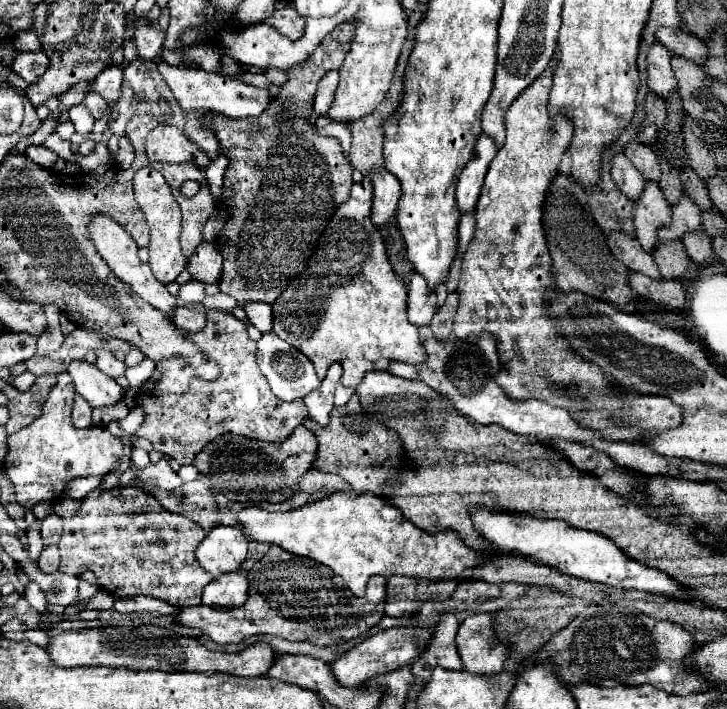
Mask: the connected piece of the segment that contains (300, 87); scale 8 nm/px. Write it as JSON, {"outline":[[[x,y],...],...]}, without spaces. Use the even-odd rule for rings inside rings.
{"outline":[[[346,21],[328,33],[304,63],[294,65],[286,71],[286,83],[280,87],[278,95],[268,103],[262,115],[244,119],[232,119],[220,113],[210,115],[210,125],[220,141],[222,155],[232,161],[224,173],[220,205],[226,207],[228,217],[214,241],[224,257],[224,269],[218,287],[222,293],[232,295],[240,307],[248,301],[276,301],[280,291],[306,267],[306,261],[336,207],[350,197],[352,165],[344,155],[340,141],[316,133],[316,125],[310,115],[314,113],[314,93],[318,79],[326,71],[340,67],[344,53],[348,53],[352,45],[354,33],[356,21]],[[240,229],[244,229],[244,253],[232,253],[232,237],[236,237]]]}

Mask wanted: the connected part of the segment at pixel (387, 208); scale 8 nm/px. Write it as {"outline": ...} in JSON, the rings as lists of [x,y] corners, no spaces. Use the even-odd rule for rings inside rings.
{"outline":[[[382,167],[372,169],[370,181],[374,187],[372,199],[372,221],[374,225],[386,225],[396,213],[396,203],[400,199],[400,183],[398,179]]]}

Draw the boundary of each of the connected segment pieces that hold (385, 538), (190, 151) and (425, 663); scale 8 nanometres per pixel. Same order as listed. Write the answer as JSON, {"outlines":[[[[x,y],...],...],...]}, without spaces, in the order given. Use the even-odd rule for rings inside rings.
{"outlines":[[[[338,491],[290,511],[268,511],[260,505],[248,505],[236,511],[236,517],[244,525],[244,533],[254,541],[278,545],[284,551],[328,565],[356,597],[364,595],[370,575],[408,575],[446,581],[458,579],[464,569],[478,563],[476,551],[466,547],[456,531],[428,533],[404,519],[398,507],[384,503],[374,493],[356,495]]],[[[158,125],[146,139],[146,153],[154,161],[162,163],[180,163],[192,161],[200,169],[204,169],[210,159],[204,153],[198,153],[196,145],[188,141],[188,137],[174,125]]],[[[442,613],[438,615],[438,621],[428,629],[432,631],[432,637],[422,649],[422,653],[416,657],[416,661],[412,661],[412,673],[420,679],[426,679],[428,675],[432,675],[432,669],[438,665],[444,669],[460,671],[462,661],[458,657],[454,643],[458,619],[452,613]]]]}

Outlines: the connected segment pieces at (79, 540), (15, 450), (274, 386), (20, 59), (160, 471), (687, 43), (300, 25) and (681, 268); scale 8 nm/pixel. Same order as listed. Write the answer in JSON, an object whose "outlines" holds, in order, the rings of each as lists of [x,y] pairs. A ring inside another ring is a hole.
{"outlines":[[[[114,487],[92,493],[82,501],[63,497],[54,502],[53,508],[64,523],[62,539],[58,543],[62,555],[58,571],[66,575],[80,575],[90,569],[98,575],[100,589],[120,597],[150,595],[164,599],[174,607],[200,605],[202,589],[212,581],[212,577],[204,573],[194,559],[164,561],[168,541],[176,537],[176,527],[188,527],[192,520],[165,510],[154,497],[136,487]]],[[[68,373],[56,375],[58,383],[50,389],[42,403],[42,415],[38,415],[28,427],[8,435],[8,453],[4,457],[4,471],[16,487],[16,501],[32,509],[38,501],[54,501],[62,497],[68,481],[74,477],[106,475],[122,465],[126,459],[126,445],[120,437],[114,437],[106,427],[78,429],[72,425],[72,407],[76,389]]],[[[274,331],[264,333],[256,341],[256,347],[258,347],[258,351],[256,351],[258,367],[264,373],[264,377],[270,381],[270,389],[272,389],[272,393],[278,399],[282,399],[282,401],[296,401],[296,399],[306,397],[312,389],[320,387],[322,381],[316,375],[312,361],[304,353],[300,353],[296,347],[292,347],[284,339],[280,339]]],[[[18,51],[12,61],[12,71],[16,71],[26,83],[36,83],[38,77],[48,67],[48,57],[44,51]]],[[[160,459],[158,463],[148,463],[146,467],[128,467],[126,473],[120,477],[120,485],[130,485],[130,481],[134,479],[142,479],[142,481],[152,481],[156,483],[160,489],[172,491],[178,489],[182,485],[182,479],[170,469],[166,459]]],[[[658,27],[656,29],[656,39],[674,55],[682,55],[696,65],[702,65],[706,59],[706,43],[698,39],[692,33],[686,33],[682,29],[672,29],[672,27]]],[[[280,1],[280,5],[276,5],[276,13],[268,19],[270,25],[276,25],[276,29],[280,29],[280,33],[296,39],[300,37],[300,33],[304,31],[304,21],[300,21],[300,17],[294,11],[294,5],[288,1]]],[[[674,239],[674,241],[668,241],[668,243],[660,243],[652,251],[652,257],[654,257],[662,277],[680,279],[680,277],[686,275],[688,265],[690,265],[688,253],[686,253],[686,249],[684,249],[680,239]]]]}

